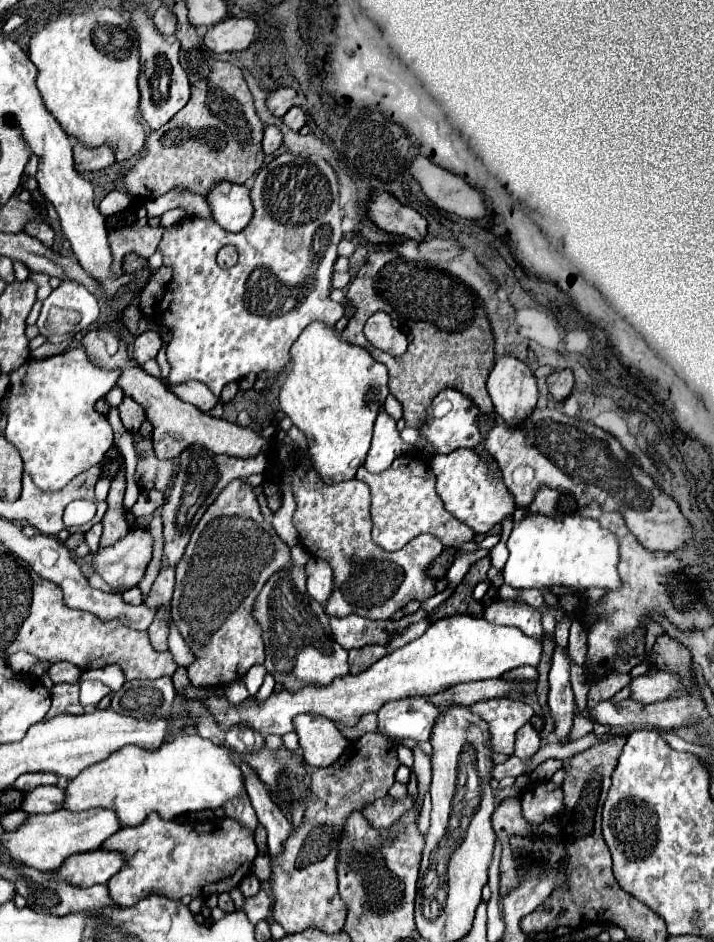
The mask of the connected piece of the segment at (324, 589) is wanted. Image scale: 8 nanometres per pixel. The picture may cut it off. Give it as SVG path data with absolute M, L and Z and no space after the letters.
M311 557L305 565L305 575L307 575L307 593L313 601L319 601L323 607L335 587L335 577L329 567L329 563Z

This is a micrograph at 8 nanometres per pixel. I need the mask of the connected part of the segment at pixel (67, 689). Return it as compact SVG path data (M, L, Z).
M61 683L55 685L51 689L51 697L53 697L53 705L49 709L49 717L55 717L59 713L83 713L83 705L79 703L79 685L69 685L69 683Z

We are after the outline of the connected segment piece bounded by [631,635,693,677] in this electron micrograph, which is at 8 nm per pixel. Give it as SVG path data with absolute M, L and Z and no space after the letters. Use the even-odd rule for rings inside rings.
M663 635L663 637L657 639L655 655L645 657L645 663L633 667L631 675L643 675L647 671L649 663L657 663L661 669L677 671L677 673L681 673L681 677L693 677L693 673L691 673L691 653L681 643L671 639L669 635Z

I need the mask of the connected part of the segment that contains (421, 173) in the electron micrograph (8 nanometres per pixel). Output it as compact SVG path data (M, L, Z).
M417 155L411 163L411 173L419 181L423 193L437 207L469 219L481 219L487 215L485 199L479 189L469 185L459 175L431 163L427 157Z

